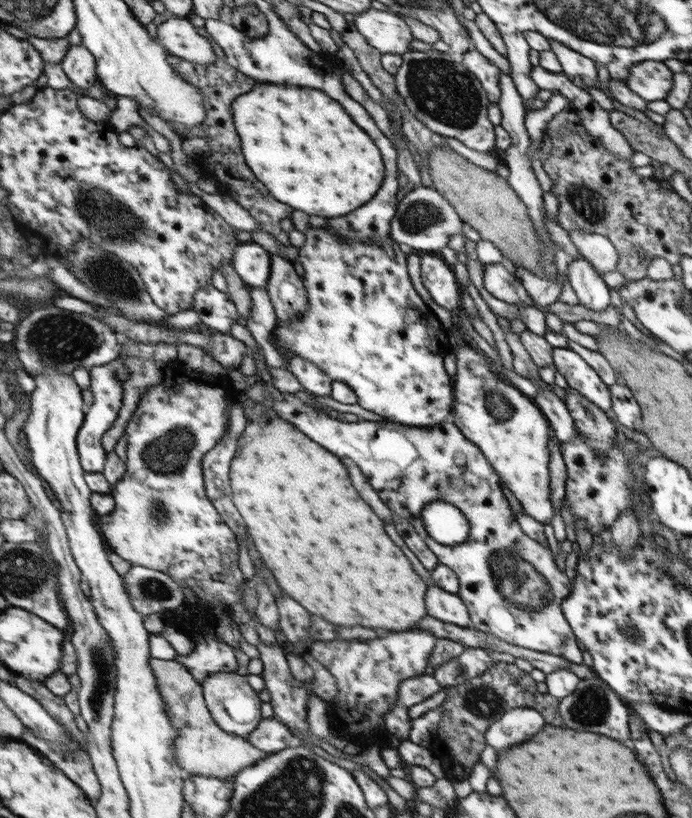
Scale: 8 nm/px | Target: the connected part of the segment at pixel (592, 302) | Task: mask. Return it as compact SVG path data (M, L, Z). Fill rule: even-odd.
M582 256L568 266L568 280L578 296L580 306L603 312L610 306L610 291L600 274Z

